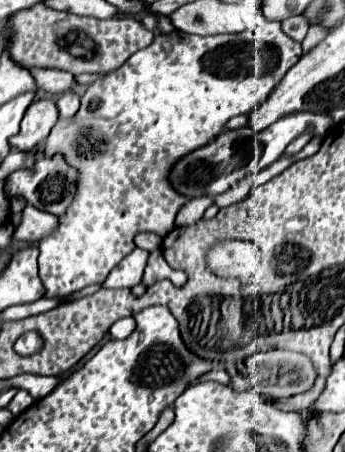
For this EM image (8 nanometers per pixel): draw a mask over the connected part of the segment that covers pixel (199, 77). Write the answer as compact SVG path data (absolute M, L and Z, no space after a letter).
M263 21L257 29L245 29L241 33L227 33L227 35L189 35L189 33L181 33L181 31L173 31L173 33L157 33L153 43L137 53L133 53L125 65L121 65L119 69L111 71L109 75L105 75L103 79L95 81L93 85L89 85L87 93L81 97L81 109L75 113L75 117L71 117L69 121L59 121L49 137L47 137L47 147L45 153L65 153L65 159L69 161L69 165L79 169L79 185L77 185L77 197L73 201L73 205L67 209L65 215L61 215L61 229L59 233L55 233L53 237L45 237L45 241L39 243L39 277L43 281L45 287L45 295L43 297L65 297L73 291L79 291L87 285L101 285L109 271L113 267L119 265L119 261L131 253L131 249L135 247L135 235L137 233L145 233L145 231L155 231L157 235L167 235L173 227L175 227L175 215L179 211L179 207L187 201L185 197L181 197L179 193L175 193L175 189L171 189L169 181L165 181L167 173L169 173L169 165L173 165L173 161L177 161L177 157L183 157L185 153L189 153L189 149L197 147L197 145L205 145L205 141L211 141L213 137L217 137L217 133L223 129L223 125L235 117L235 115L243 115L253 111L255 107L259 107L271 93L273 89L279 85L279 81L283 79L283 75L299 61L301 57L301 43L297 43L295 39L291 39L283 29L281 29L281 21Z

